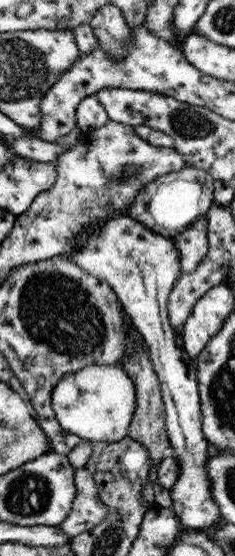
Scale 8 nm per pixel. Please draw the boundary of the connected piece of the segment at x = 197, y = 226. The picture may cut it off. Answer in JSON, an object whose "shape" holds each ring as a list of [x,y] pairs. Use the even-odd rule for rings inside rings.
{"shape":[[[201,217],[174,237],[173,243],[180,258],[181,275],[194,271],[206,252],[205,224],[205,217]]]}

